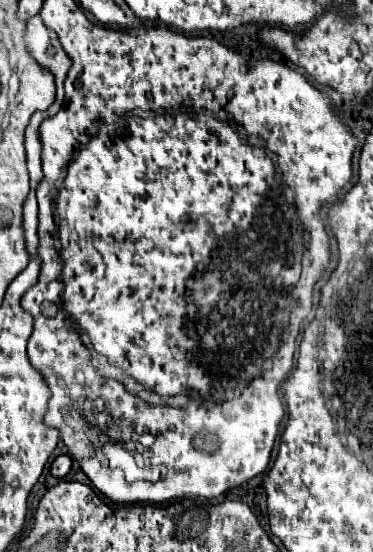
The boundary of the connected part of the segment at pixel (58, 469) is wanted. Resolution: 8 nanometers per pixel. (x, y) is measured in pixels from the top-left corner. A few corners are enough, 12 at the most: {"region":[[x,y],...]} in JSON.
{"region":[[58,455],[50,471],[54,477],[64,477],[70,471],[68,455]]}

